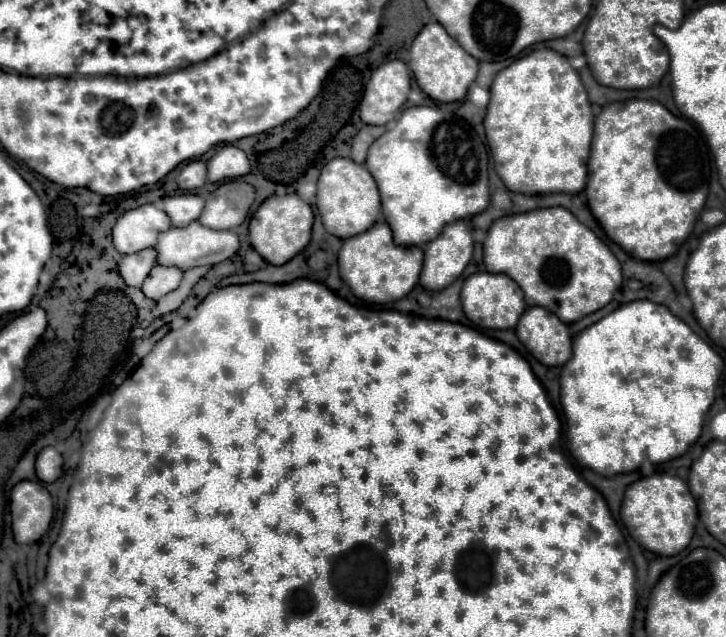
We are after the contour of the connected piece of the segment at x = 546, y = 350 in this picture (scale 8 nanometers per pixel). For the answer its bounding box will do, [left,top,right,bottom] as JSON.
[515,307,571,365]

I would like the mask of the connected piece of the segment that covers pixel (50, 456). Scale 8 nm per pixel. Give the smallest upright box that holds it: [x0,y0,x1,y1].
[35,447,63,483]

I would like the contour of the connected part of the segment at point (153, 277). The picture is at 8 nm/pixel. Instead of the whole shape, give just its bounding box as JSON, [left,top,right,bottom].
[141,265,183,301]

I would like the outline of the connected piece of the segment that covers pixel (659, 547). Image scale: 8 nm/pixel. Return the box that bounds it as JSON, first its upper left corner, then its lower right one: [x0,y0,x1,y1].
[621,473,697,555]

